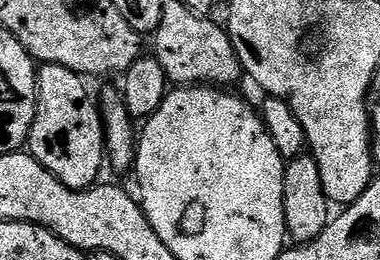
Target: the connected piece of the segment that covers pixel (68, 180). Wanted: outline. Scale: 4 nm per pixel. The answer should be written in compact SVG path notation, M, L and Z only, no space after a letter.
M48 63L39 66L37 73L38 104L28 140L29 154L33 155L36 161L40 161L40 165L44 165L44 169L51 171L61 183L68 185L68 189L84 191L99 182L98 174L101 173L102 163L104 167L104 160L107 158L106 129L102 125L99 100L90 96L90 91L86 88L87 80L64 65Z

